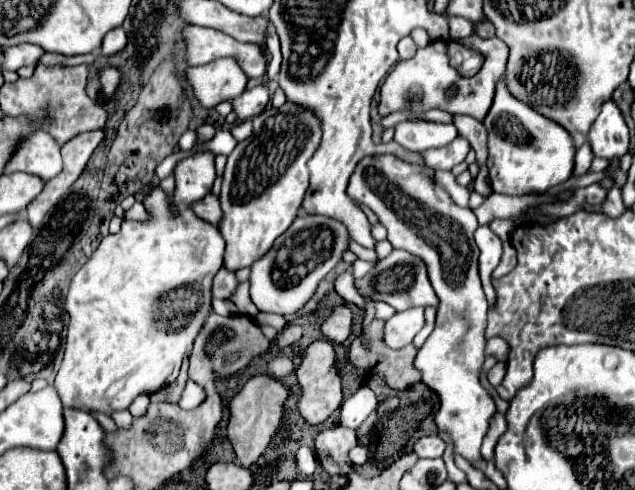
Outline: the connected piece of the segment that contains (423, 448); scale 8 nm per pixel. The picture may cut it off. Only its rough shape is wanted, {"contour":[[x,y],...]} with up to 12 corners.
{"contour":[[421,437],[413,445],[417,457],[435,459],[445,451],[445,441]]}

